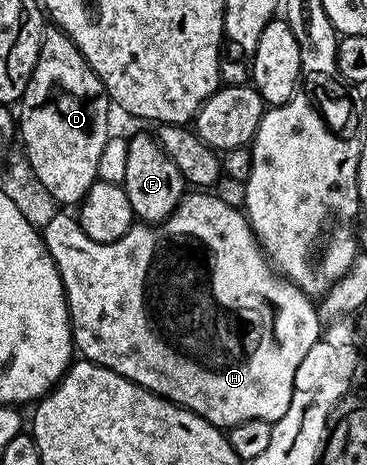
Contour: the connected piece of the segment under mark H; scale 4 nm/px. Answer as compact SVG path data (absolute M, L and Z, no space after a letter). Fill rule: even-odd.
M188 192L180 199L180 203L176 206L176 211L164 219L163 222L155 224L134 224L126 232L126 236L122 236L113 242L99 242L98 240L90 240L90 236L86 236L86 232L82 232L79 221L75 217L72 218L71 213L60 212L64 214L56 214L49 220L45 226L42 226L42 237L46 248L50 252L50 256L54 260L54 264L58 268L58 272L62 276L62 284L64 285L64 295L68 301L68 319L72 325L72 341L75 349L80 350L85 359L89 362L97 362L100 366L110 368L114 372L118 372L122 376L126 376L132 382L136 382L139 386L144 386L147 390L153 390L155 394L159 394L161 398L168 399L169 402L175 402L178 406L184 406L187 410L193 410L199 418L204 418L212 426L219 426L221 428L231 428L237 426L242 420L266 420L274 423L282 416L286 416L286 408L290 408L290 400L294 392L294 376L298 372L298 364L302 364L302 356L306 356L306 352L310 352L310 348L314 348L314 344L320 338L322 333L322 321L316 315L316 306L309 295L300 291L294 283L288 281L287 278L281 276L274 269L271 262L268 260L268 255L260 248L260 241L256 239L255 232L252 231L252 225L249 224L243 209L231 206L228 202L223 202L220 198L215 198L212 192Z

